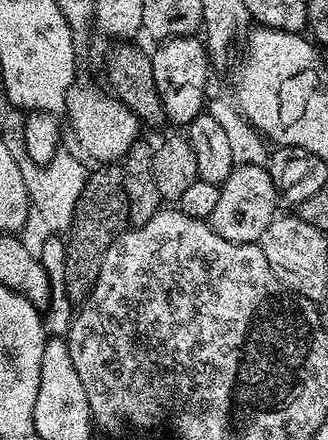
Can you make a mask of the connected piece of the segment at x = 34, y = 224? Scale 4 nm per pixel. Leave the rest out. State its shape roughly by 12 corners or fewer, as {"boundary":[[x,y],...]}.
{"boundary":[[55,150],[44,166],[22,163],[32,254],[70,232],[87,167]]}

